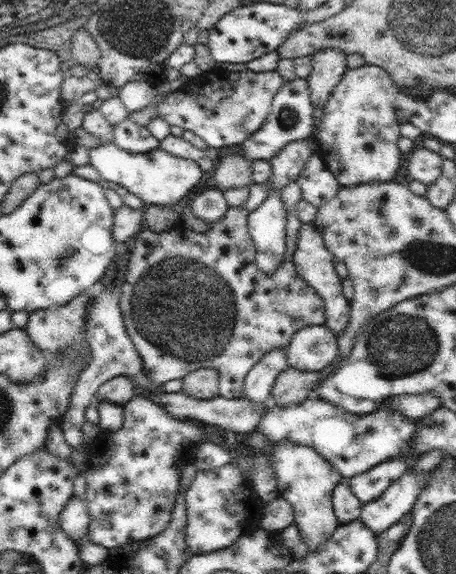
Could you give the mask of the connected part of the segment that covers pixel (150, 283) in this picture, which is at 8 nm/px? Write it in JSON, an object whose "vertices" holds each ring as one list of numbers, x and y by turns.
{"vertices":[[290,181,280,192,280,198,286,209,286,254,280,264,278,270,274,274,266,274,258,268,256,264,256,249,254,241,249,233,248,217,250,210,245,205,238,207,229,207,224,218,214,222,212,227,206,234,194,232,191,228,186,227,182,222,178,222,172,228,156,232,152,228,144,228,138,233,138,238,134,242,134,250,130,254,130,262,128,262,128,274,126,274,126,286,123,287,120,309,123,316,123,322,129,338,134,342,136,349,139,351,142,363,144,363,144,373,149,379,149,383,158,389,158,386,163,386,166,382,174,379,183,379,186,374,193,372,196,369,216,369,219,373,219,395,224,398,235,399,243,394,243,387,246,376,252,370,252,367,260,361,266,352,274,349,286,349,291,342,292,336,298,330,308,326,325,325,325,309,322,297,313,289,308,282,304,280,296,271,296,265,292,261,294,248,296,248,296,238,298,232,302,228,303,222,300,222,298,214,296,214,296,205,302,200,301,190,296,181]]}

